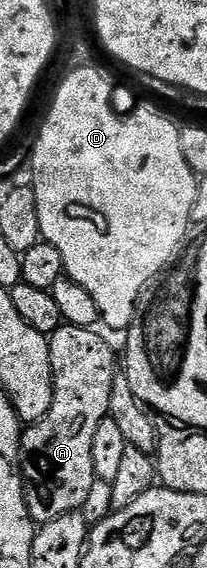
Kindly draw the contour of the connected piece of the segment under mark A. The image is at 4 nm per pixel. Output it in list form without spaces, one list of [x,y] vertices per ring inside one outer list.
[[[64,325],[49,337],[49,361],[53,381],[53,405],[41,421],[30,424],[19,436],[17,466],[26,480],[23,496],[31,518],[42,525],[62,515],[78,512],[87,503],[91,490],[97,487],[93,469],[93,433],[97,425],[111,413],[109,397],[113,393],[113,381],[117,374],[115,351],[98,335],[98,330],[89,327]]]

